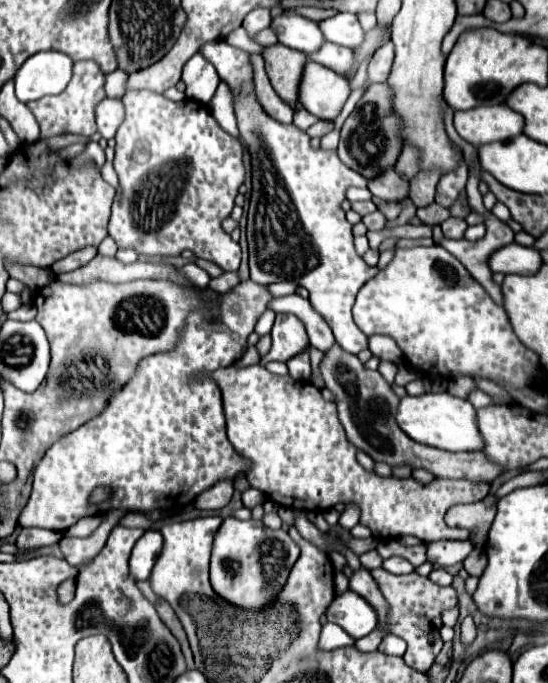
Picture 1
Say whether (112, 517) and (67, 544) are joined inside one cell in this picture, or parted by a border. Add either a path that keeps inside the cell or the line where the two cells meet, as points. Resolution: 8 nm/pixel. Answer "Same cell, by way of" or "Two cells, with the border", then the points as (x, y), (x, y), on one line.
Same cell, by way of (89, 542)

